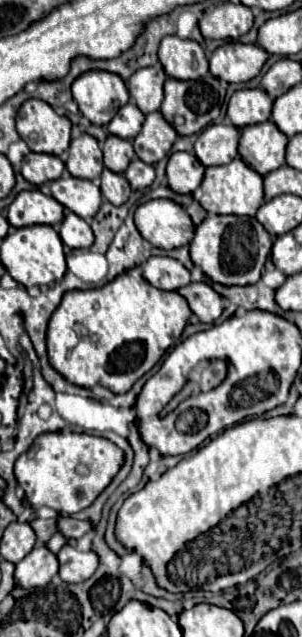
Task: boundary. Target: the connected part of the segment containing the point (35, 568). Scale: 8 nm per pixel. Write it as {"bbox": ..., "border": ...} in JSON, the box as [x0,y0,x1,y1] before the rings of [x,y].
{"bbox":[16,545,60,587],"border":[[[36,545],[18,565],[16,565],[16,581],[18,585],[30,587],[44,587],[50,583],[52,577],[58,575],[60,563],[56,553],[52,553],[46,545]]]}

